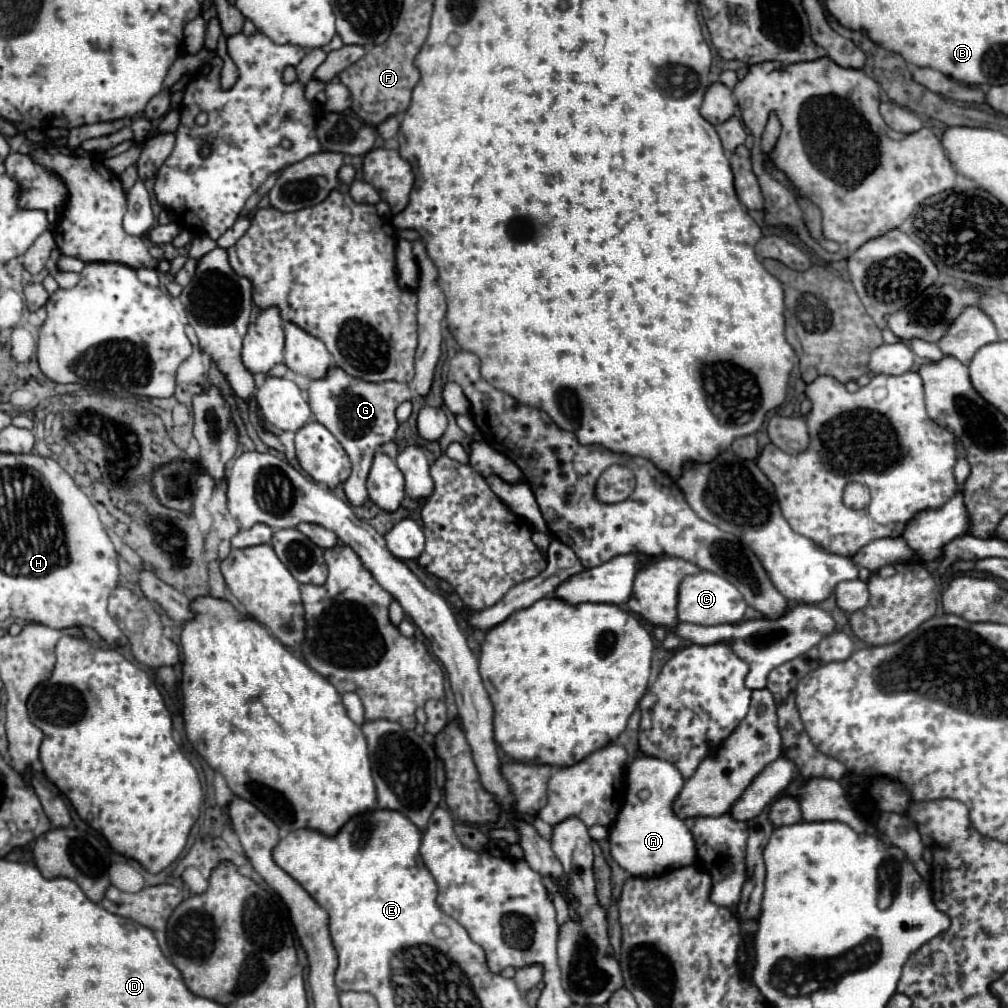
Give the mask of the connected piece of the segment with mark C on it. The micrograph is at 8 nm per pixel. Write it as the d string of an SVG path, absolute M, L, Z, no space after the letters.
M700 571L696 575L686 575L678 591L678 621L696 623L696 625L720 625L720 623L738 623L746 611L746 601L740 591L726 581L724 577Z

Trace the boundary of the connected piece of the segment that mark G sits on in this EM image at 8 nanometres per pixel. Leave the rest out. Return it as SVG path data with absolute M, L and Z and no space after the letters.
M328 367L324 379L312 379L308 383L306 395L316 421L322 423L340 441L346 455L350 457L352 475L344 481L344 491L352 505L362 505L368 499L366 479L374 453L378 451L378 447L390 443L396 437L398 421L394 411L402 401L410 399L410 387L396 381L368 383L348 375L340 367Z

